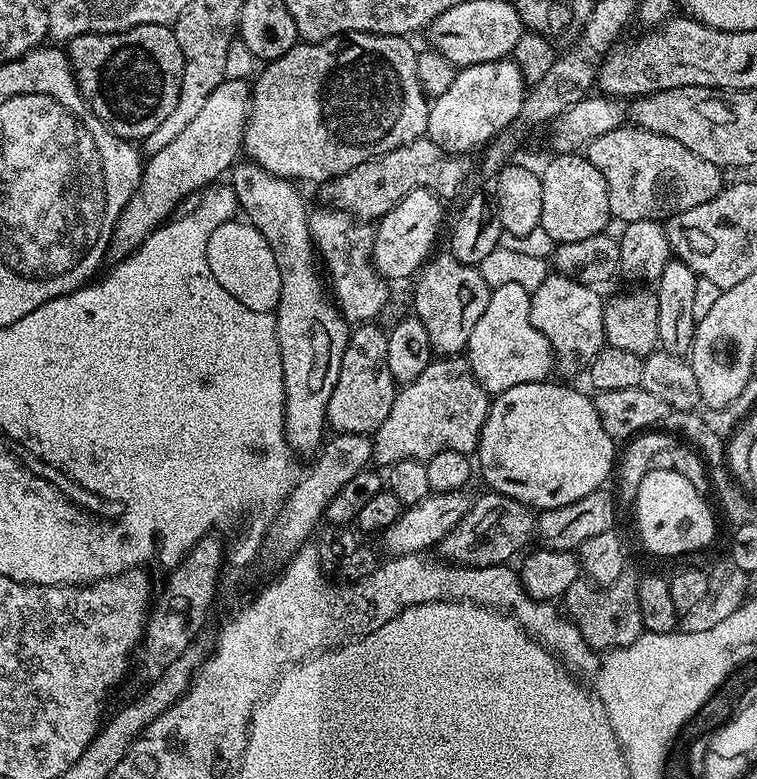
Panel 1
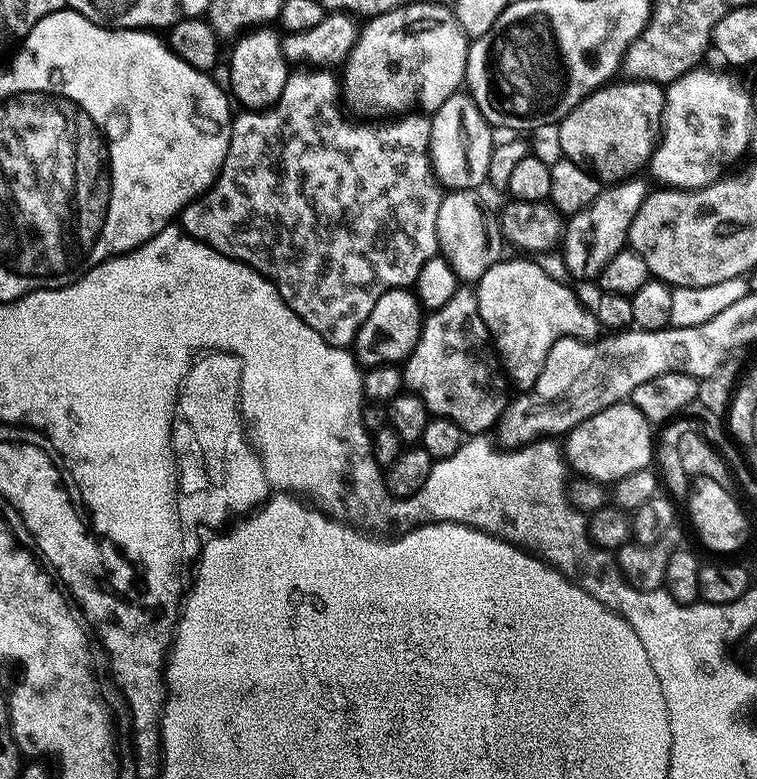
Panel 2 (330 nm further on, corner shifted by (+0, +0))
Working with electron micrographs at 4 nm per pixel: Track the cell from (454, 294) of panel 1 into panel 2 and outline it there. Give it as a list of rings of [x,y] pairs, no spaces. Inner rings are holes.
[[[470,189],[448,190],[440,197],[438,206],[438,252],[444,260],[450,262],[450,268],[462,282],[475,282],[490,270],[502,259],[503,248],[506,248],[506,241],[500,234],[500,225],[495,219],[488,217],[488,212],[484,209],[484,204],[480,201],[481,193]]]

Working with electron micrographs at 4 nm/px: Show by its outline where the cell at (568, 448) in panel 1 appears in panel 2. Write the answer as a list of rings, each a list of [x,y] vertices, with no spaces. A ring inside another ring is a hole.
[[[630,402],[606,406],[606,410],[600,410],[593,417],[586,418],[578,427],[566,436],[566,460],[573,473],[589,480],[598,480],[608,486],[617,480],[626,478],[626,474],[634,474],[634,470],[642,470],[649,467],[654,460],[654,425]]]

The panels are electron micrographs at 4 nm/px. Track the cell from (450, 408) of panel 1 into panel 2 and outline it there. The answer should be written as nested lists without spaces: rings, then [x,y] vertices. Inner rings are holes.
[[[468,286],[457,288],[454,298],[450,298],[446,306],[433,308],[425,315],[418,342],[408,359],[403,361],[402,371],[404,388],[413,392],[427,406],[432,416],[450,418],[450,422],[454,422],[466,434],[488,434],[491,428],[493,431],[510,403],[509,381],[496,354],[492,335],[488,332],[486,322],[482,322],[475,291]]]

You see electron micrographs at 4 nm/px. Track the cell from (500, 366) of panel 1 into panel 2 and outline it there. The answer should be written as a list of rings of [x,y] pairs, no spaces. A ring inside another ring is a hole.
[[[502,258],[482,278],[475,281],[474,291],[478,298],[478,310],[482,314],[482,322],[486,322],[488,332],[492,335],[492,342],[497,356],[500,358],[504,375],[510,381],[511,387],[516,390],[532,390],[538,381],[538,374],[542,371],[546,354],[550,348],[563,336],[572,336],[574,339],[595,341],[595,336],[602,332],[600,323],[596,320],[596,313],[591,307],[584,308],[584,304],[567,288],[563,280],[555,280],[539,263],[532,258],[516,258],[508,260]]]

